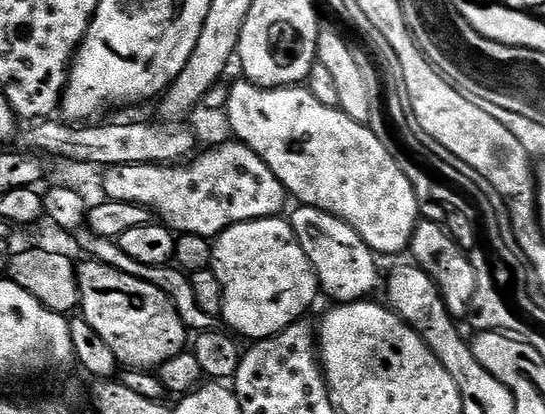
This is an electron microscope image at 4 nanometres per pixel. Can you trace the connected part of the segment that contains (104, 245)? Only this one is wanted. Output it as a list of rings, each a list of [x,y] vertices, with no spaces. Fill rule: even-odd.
[[[53,187],[43,195],[45,201],[45,215],[57,227],[62,227],[65,231],[77,231],[77,243],[86,251],[86,256],[92,257],[98,263],[106,263],[115,269],[119,269],[128,276],[139,277],[151,285],[155,285],[166,296],[168,296],[176,305],[176,311],[180,315],[185,327],[195,333],[202,331],[214,330],[217,325],[216,316],[203,313],[199,309],[198,302],[195,300],[195,293],[191,288],[189,275],[173,265],[164,267],[142,265],[137,261],[131,261],[131,257],[127,257],[127,253],[123,253],[123,249],[112,239],[104,239],[93,234],[87,226],[87,202],[73,187]]]

